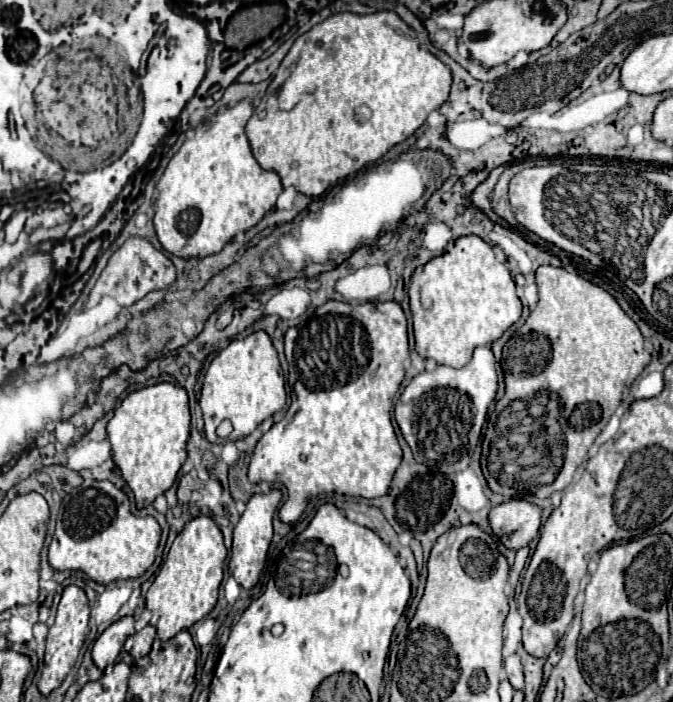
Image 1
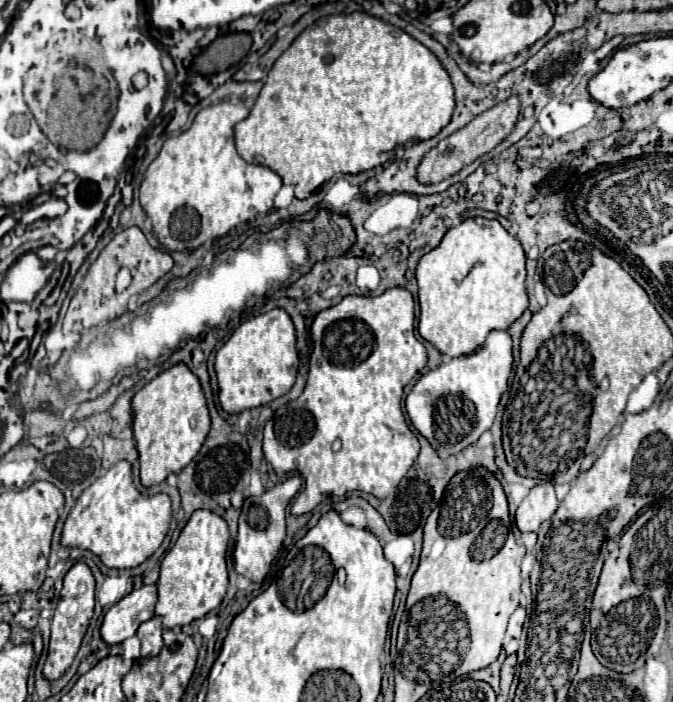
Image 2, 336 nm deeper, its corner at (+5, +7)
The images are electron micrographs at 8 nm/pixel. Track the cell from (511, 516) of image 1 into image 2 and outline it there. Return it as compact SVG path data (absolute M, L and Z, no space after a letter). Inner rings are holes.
M540 483L530 489L524 501L516 509L516 527L520 531L538 531L540 523L550 519L558 507L554 487L550 483Z

